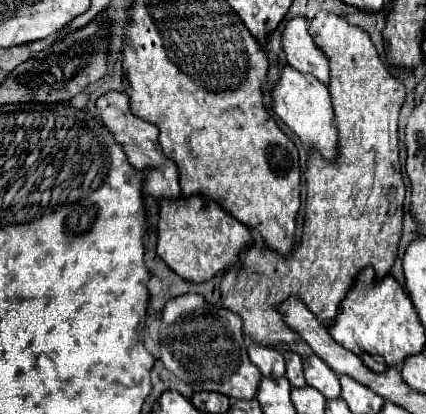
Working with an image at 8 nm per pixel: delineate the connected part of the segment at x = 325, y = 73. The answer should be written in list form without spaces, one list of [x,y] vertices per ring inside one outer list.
[[[293,16],[287,22],[283,30],[283,50],[287,62],[295,70],[313,74],[323,84],[329,84],[329,62],[323,56],[323,52],[315,46],[307,28],[309,24],[305,16]]]

